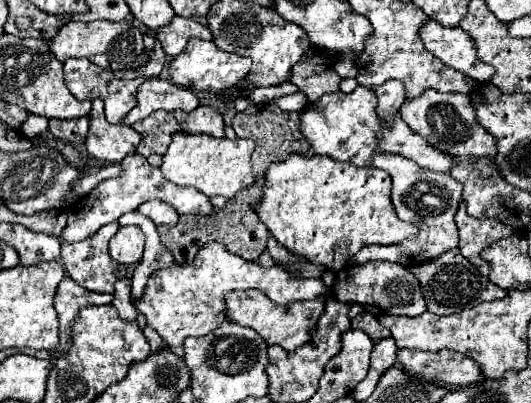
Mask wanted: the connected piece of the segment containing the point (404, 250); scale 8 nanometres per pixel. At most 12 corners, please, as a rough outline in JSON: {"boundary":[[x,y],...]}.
{"boundary":[[374,153],[396,215],[420,231],[364,247],[354,263],[420,265],[458,245],[462,185],[402,155]]}

